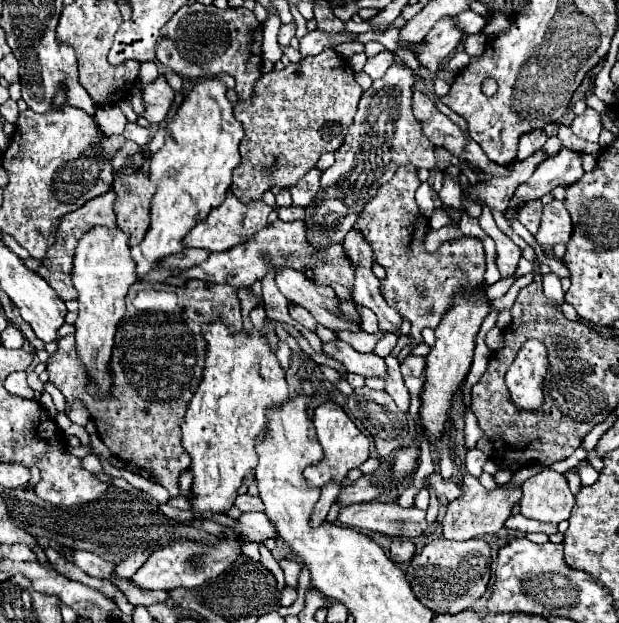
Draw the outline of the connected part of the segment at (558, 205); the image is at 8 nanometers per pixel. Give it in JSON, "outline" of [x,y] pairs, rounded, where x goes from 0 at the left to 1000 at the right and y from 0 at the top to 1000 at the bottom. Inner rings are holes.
{"outline":[[[890,323],[877,332],[874,364],[864,377],[864,387],[877,396],[890,396],[900,390],[916,390],[922,380],[922,348],[910,329],[910,323]]]}

